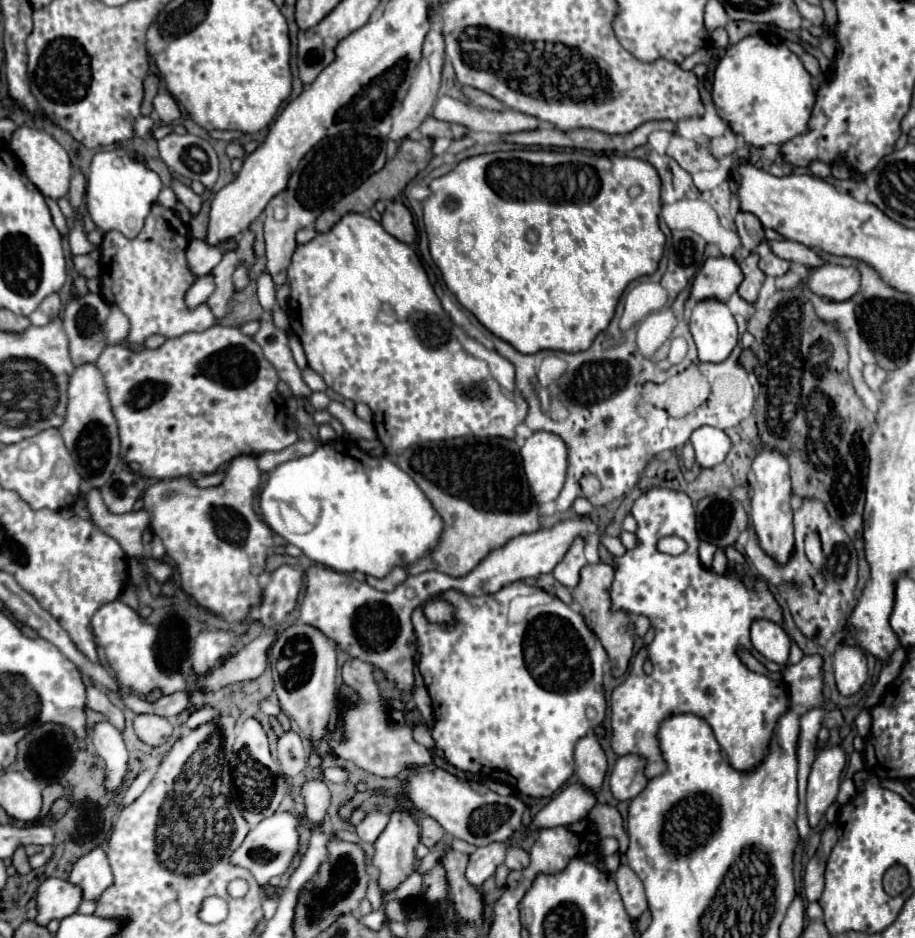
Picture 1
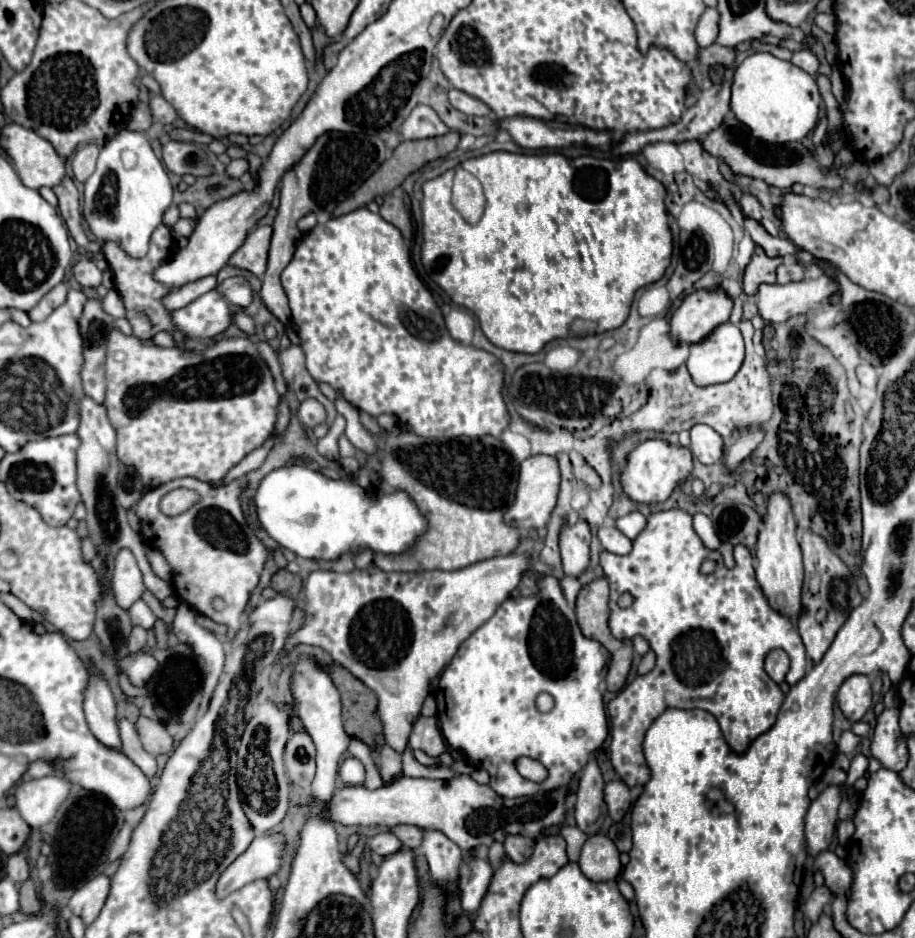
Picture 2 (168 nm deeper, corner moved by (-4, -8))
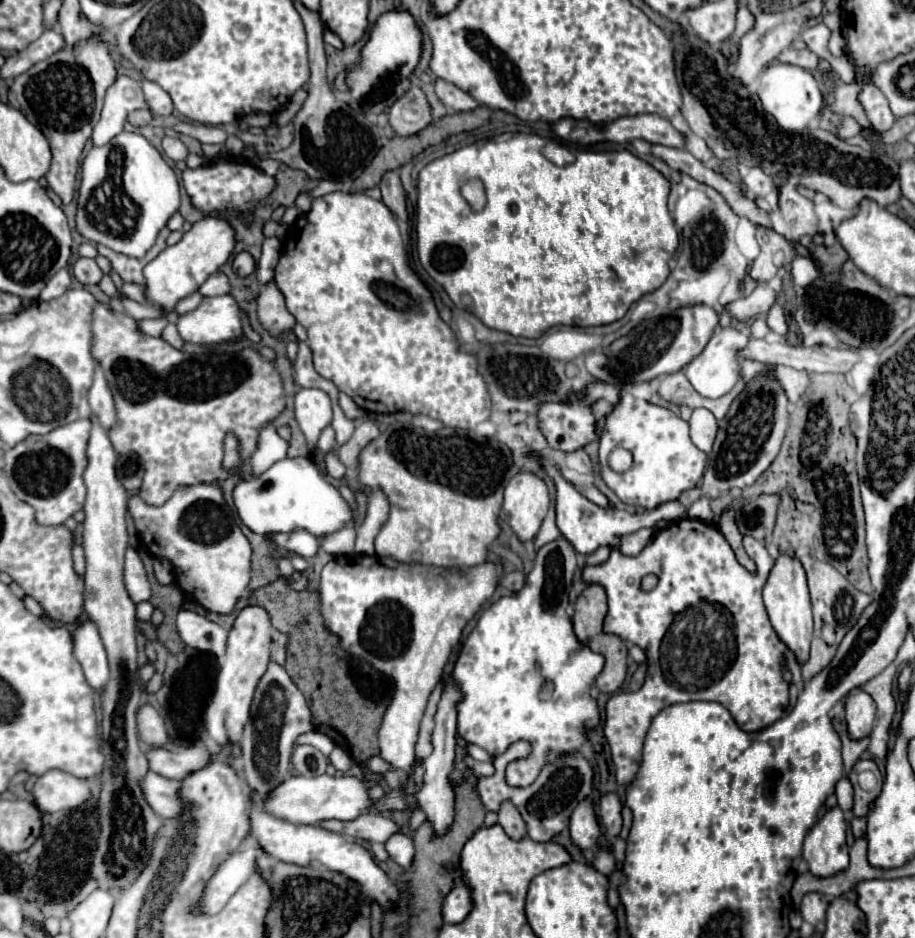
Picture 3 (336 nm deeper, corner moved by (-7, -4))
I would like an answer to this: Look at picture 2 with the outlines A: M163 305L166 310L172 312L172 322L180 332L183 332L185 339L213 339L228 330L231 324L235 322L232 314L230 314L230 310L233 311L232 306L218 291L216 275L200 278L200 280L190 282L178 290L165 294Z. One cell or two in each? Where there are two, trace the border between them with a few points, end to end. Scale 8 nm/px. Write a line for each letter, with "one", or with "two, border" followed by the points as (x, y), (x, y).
A: two, border (217, 289), (209, 289), (172, 312)

